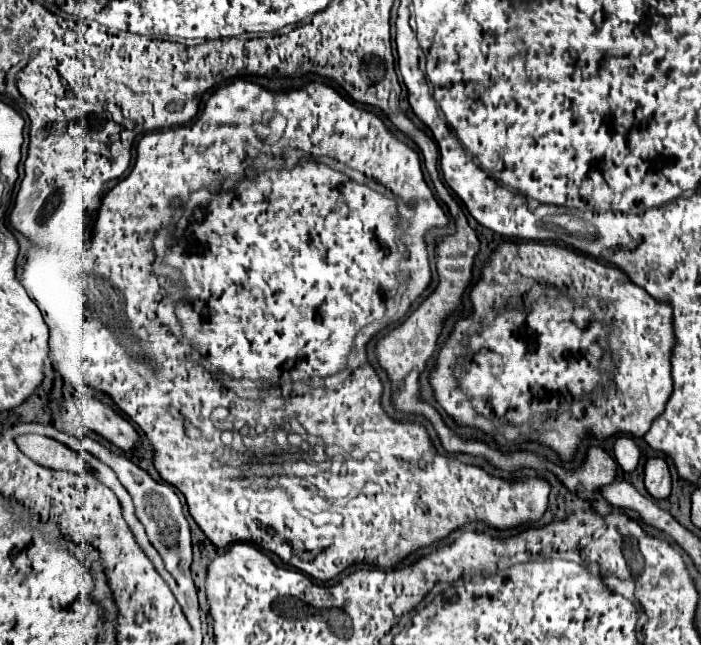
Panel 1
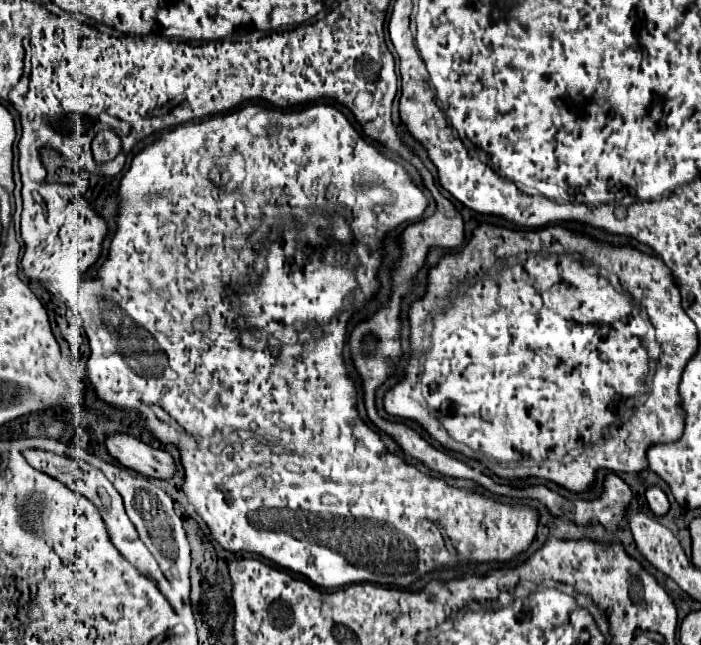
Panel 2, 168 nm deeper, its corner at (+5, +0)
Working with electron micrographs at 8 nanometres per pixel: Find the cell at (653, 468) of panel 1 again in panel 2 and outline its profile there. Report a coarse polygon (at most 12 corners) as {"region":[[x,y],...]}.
{"region":[[658,486],[648,488],[646,500],[656,518],[670,510],[666,494]]}

